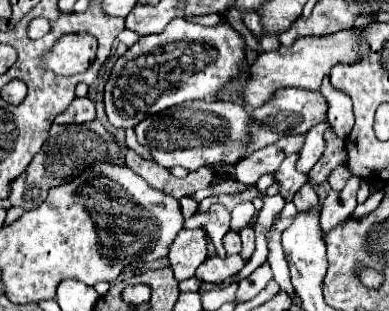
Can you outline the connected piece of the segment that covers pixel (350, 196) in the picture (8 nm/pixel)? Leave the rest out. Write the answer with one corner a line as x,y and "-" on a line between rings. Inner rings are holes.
350,177
346,187
342,191
330,191
322,203
322,213
320,213
320,225
322,231
328,233
328,229
336,227
340,221
344,221
348,215
354,213
356,209
356,191
360,187
358,177

